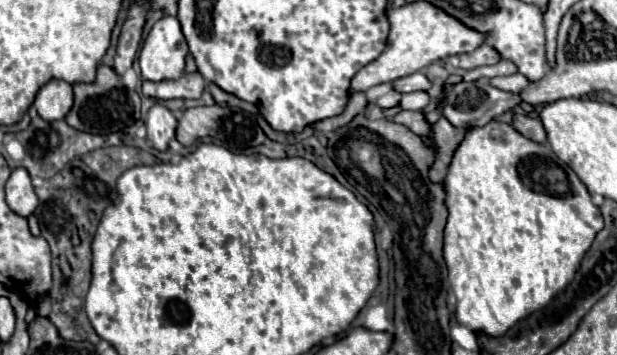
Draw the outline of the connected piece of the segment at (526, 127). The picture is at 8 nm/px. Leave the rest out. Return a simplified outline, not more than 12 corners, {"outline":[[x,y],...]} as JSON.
{"outline":[[514,114],[512,126],[534,142],[546,142],[542,122],[530,114]]}

